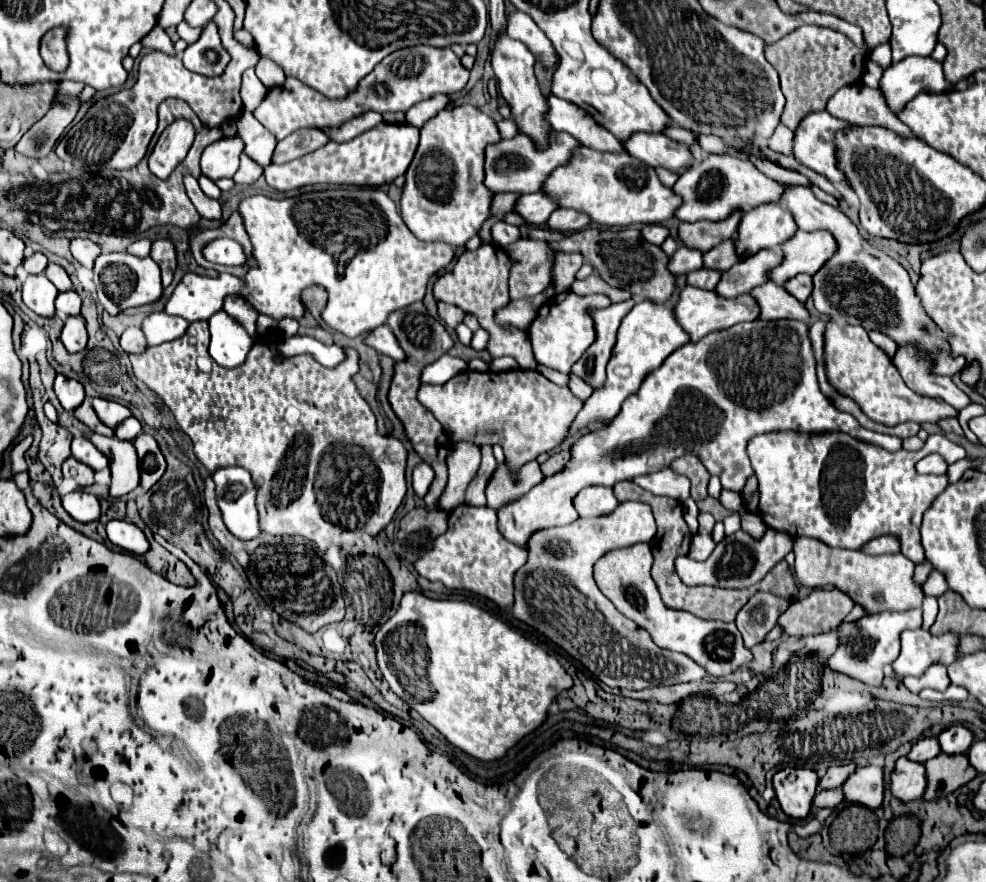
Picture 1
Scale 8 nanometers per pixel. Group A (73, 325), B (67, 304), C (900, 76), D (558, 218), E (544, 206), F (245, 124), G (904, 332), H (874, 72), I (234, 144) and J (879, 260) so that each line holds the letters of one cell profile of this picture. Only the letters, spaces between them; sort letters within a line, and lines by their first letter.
A
B
C
D
E
F
G J
H
I

